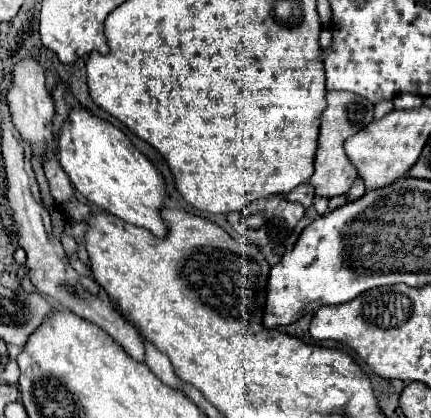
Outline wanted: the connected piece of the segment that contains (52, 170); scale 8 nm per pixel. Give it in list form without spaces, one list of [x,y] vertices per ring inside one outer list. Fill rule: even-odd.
[[[53,156],[53,158],[47,158],[45,164],[45,176],[49,180],[49,188],[51,188],[51,196],[55,198],[57,204],[63,204],[67,200],[73,198],[73,192],[71,192],[71,182],[67,178],[67,174],[63,172],[63,168],[59,166],[59,160]]]

